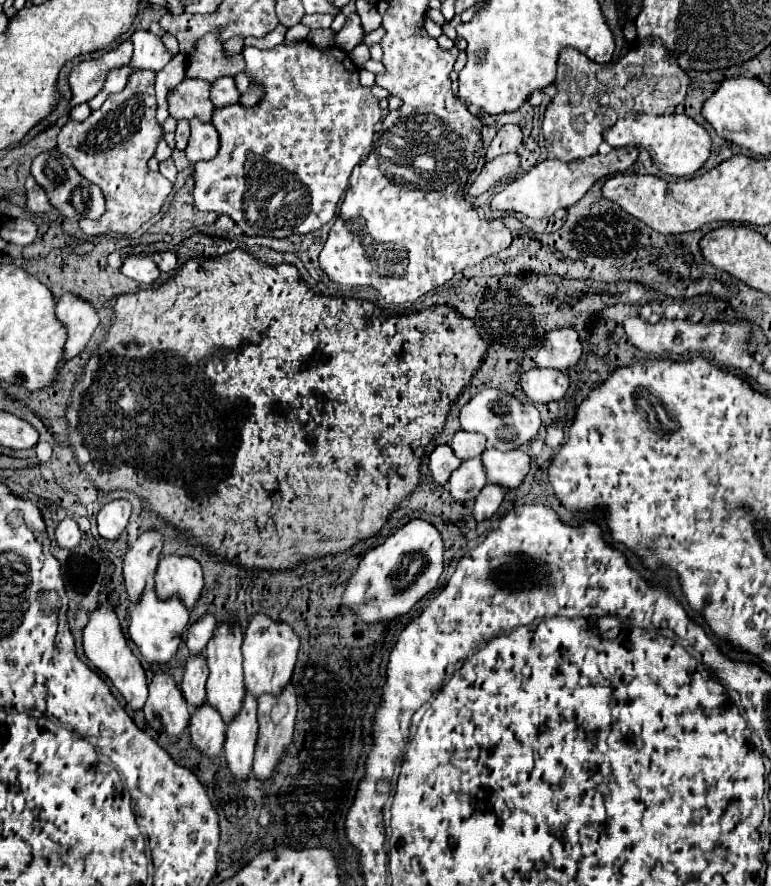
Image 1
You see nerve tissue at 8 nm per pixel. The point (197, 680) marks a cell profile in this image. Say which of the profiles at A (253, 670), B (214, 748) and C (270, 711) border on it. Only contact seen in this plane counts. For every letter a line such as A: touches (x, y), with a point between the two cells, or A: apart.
A: apart
B: touches (199, 706)
C: apart

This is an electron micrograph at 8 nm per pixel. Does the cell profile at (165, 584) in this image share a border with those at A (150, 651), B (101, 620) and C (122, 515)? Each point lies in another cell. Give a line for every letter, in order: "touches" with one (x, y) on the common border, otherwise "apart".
A: touches (170, 598)
B: apart
C: apart

